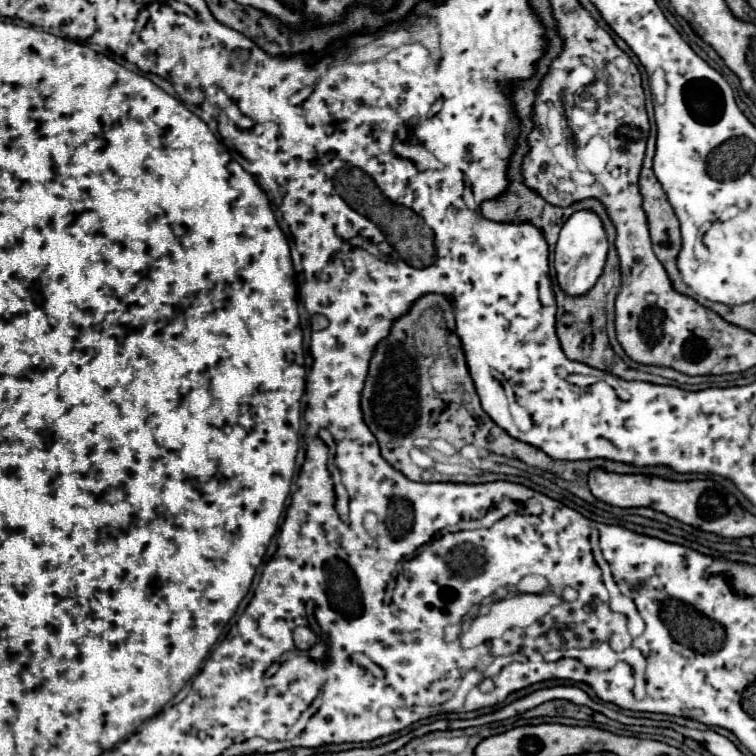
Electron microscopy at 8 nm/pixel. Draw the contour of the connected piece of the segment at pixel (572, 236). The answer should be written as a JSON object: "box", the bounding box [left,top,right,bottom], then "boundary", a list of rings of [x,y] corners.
{"box":[555,212,607,296],"boundary":[[[575,212],[563,226],[559,234],[559,242],[555,246],[555,272],[557,272],[557,282],[561,290],[567,296],[583,296],[587,294],[597,278],[603,272],[605,258],[607,258],[607,236],[605,230],[601,228],[599,216],[593,216],[593,212]]]}

